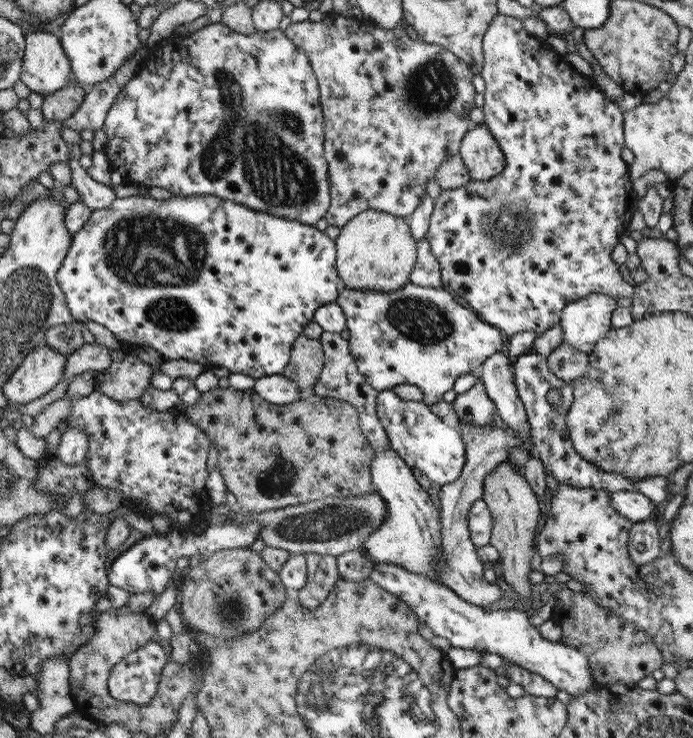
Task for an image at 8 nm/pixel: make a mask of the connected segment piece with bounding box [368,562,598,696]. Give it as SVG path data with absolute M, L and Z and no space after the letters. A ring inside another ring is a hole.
M376 562L368 579L382 591L404 600L419 620L424 620L436 636L447 638L452 647L476 648L484 653L499 654L512 664L539 674L558 690L564 690L571 696L582 696L598 683L592 678L586 653L562 642L544 639L539 630L530 624L530 613L525 609L493 609L486 612L482 607L466 602L441 582L410 572L396 563Z

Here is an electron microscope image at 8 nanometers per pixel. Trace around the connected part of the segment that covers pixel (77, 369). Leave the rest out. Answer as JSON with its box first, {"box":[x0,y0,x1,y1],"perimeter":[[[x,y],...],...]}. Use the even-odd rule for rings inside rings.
{"box":[63,344,111,381],"perimeter":[[[84,344],[70,354],[65,366],[63,377],[69,381],[87,370],[101,371],[111,365],[110,349],[100,344]]]}

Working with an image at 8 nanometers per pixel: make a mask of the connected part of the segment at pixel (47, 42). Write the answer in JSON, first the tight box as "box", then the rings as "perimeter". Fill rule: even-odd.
{"box":[22,31,73,96],"perimeter":[[[34,31],[26,34],[22,82],[42,96],[60,90],[71,82],[73,69],[62,48],[59,33]]]}

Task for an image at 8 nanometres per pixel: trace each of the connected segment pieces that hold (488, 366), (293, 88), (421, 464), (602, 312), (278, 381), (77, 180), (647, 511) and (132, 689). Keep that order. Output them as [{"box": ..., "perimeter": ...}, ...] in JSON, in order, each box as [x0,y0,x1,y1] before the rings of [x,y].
[{"box":[478,351,532,455],"perimeter":[[[501,351],[484,361],[478,372],[486,393],[496,405],[497,414],[508,427],[514,429],[514,435],[521,440],[519,448],[532,455],[532,430],[525,406],[517,395],[517,387],[510,372],[511,364],[512,360],[506,351]]]},{"box":[103,24,330,225],"perimeter":[[[208,24],[190,36],[175,35],[152,49],[143,66],[134,73],[128,86],[121,91],[110,108],[103,124],[107,143],[105,153],[113,172],[119,172],[125,182],[146,187],[166,188],[173,196],[208,195],[237,201],[238,204],[279,217],[290,217],[302,224],[315,225],[330,206],[328,164],[322,152],[324,146],[324,120],[320,104],[320,90],[308,56],[279,28],[252,34],[239,33],[222,24]]]},{"box":[376,390,467,487],"perimeter":[[[382,390],[376,397],[377,415],[386,431],[390,445],[406,462],[408,467],[422,471],[434,484],[440,487],[456,480],[466,464],[467,448],[462,435],[451,420],[442,419],[430,411],[430,407],[423,401],[402,400],[393,390]]]},{"box":[561,293,618,355],"perimeter":[[[592,293],[567,304],[561,314],[562,343],[590,355],[598,340],[612,329],[611,313],[618,307],[616,298]]]},{"box":[253,374,306,405],"perimeter":[[[282,374],[263,377],[255,380],[253,390],[264,400],[272,404],[285,405],[302,399],[306,393],[300,391],[292,380]]]},{"box":[70,154,116,210],"perimeter":[[[70,154],[70,168],[72,168],[71,192],[73,197],[82,200],[88,208],[98,210],[106,208],[116,199],[113,187],[94,180],[80,165],[78,159]]]},{"box":[610,491,657,523],"perimeter":[[[638,491],[613,492],[610,499],[612,499],[612,507],[633,523],[655,517],[657,504]]]},{"box":[110,642,166,705],"perimeter":[[[156,642],[128,653],[110,670],[110,695],[136,705],[148,704],[158,690],[166,655],[164,648]]]}]

